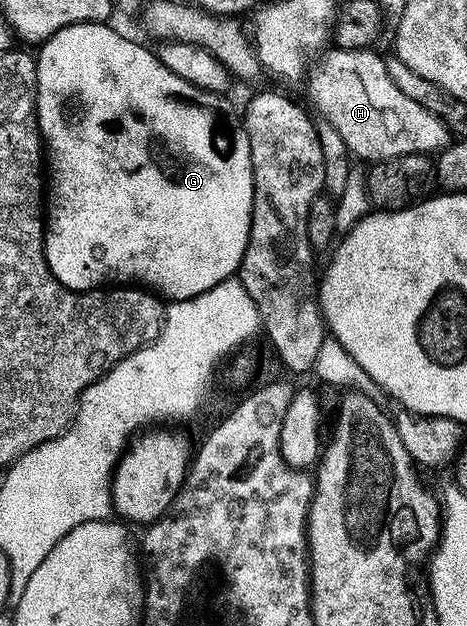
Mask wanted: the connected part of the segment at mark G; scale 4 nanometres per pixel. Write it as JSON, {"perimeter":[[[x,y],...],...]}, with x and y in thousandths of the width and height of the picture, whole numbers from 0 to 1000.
{"perimeter":[[[158,37],[150,43],[128,45],[109,62],[101,62],[88,70],[86,80],[79,83],[77,99],[81,102],[81,208],[94,230],[94,260],[103,268],[103,291],[94,299],[94,387],[99,390],[99,415],[103,417],[103,430],[120,442],[120,449],[128,449],[128,455],[137,455],[148,465],[199,465],[218,462],[229,454],[244,455],[302,455],[306,460],[319,462],[323,466],[336,468],[349,479],[379,481],[385,478],[409,478],[428,468],[437,468],[445,462],[454,462],[471,449],[495,444],[507,435],[510,425],[518,420],[522,411],[522,398],[531,391],[531,379],[535,377],[535,342],[540,340],[540,327],[544,326],[544,291],[540,289],[540,257],[535,256],[535,233],[531,232],[531,219],[525,208],[490,203],[484,190],[456,171],[460,153],[439,145],[426,145],[413,139],[403,129],[394,129],[385,123],[377,123],[377,117],[368,117],[368,110],[360,110],[338,96],[336,86],[328,80],[321,81],[313,75],[302,75],[296,69],[285,69],[278,62],[268,62],[253,50],[242,50],[236,40],[227,37]]]}

